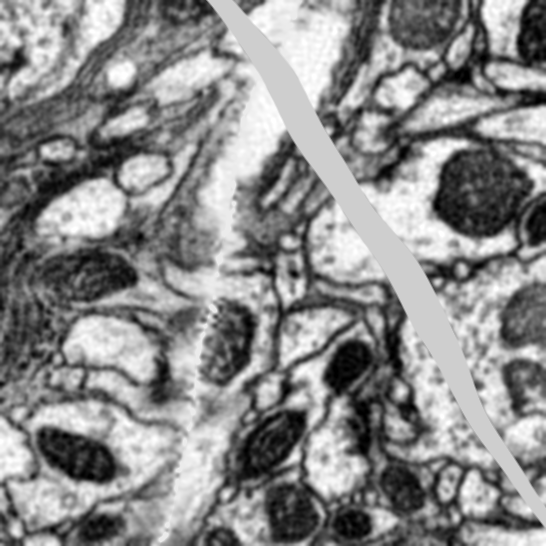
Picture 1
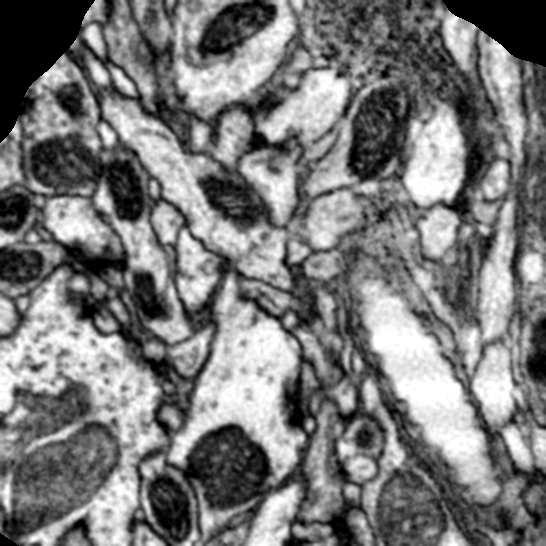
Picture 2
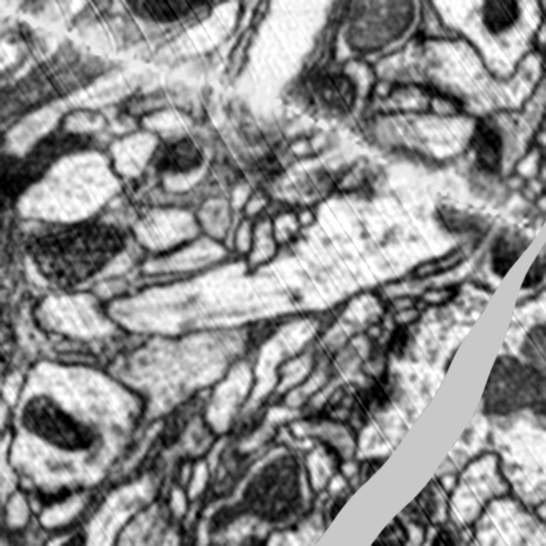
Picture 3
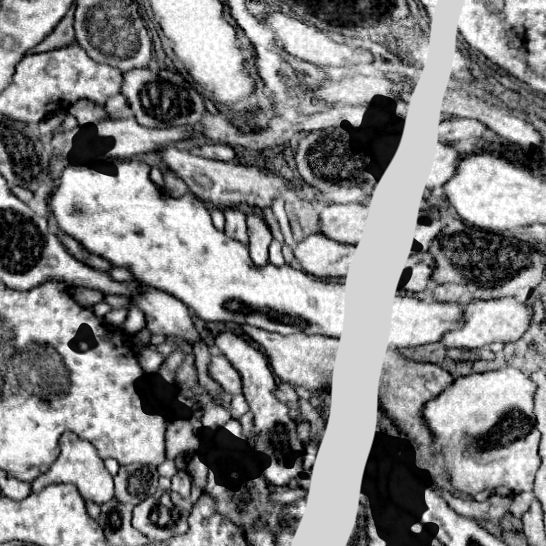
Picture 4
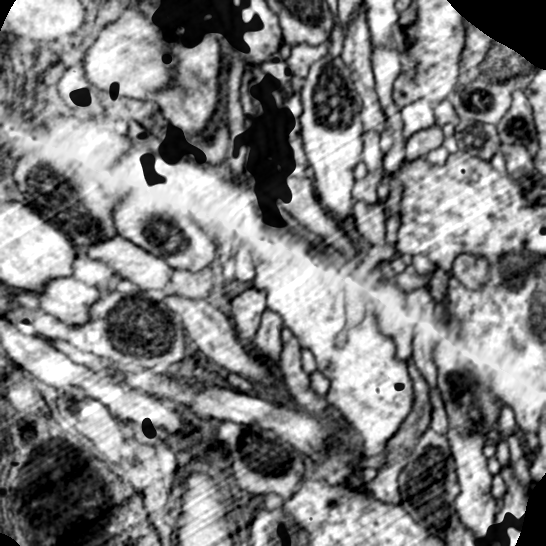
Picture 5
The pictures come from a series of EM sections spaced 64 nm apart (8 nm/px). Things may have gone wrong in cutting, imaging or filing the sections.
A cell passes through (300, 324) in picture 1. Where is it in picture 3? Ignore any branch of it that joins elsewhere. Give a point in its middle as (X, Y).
(289, 340)

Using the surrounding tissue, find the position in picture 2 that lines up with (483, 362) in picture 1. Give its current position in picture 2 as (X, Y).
(80, 387)

